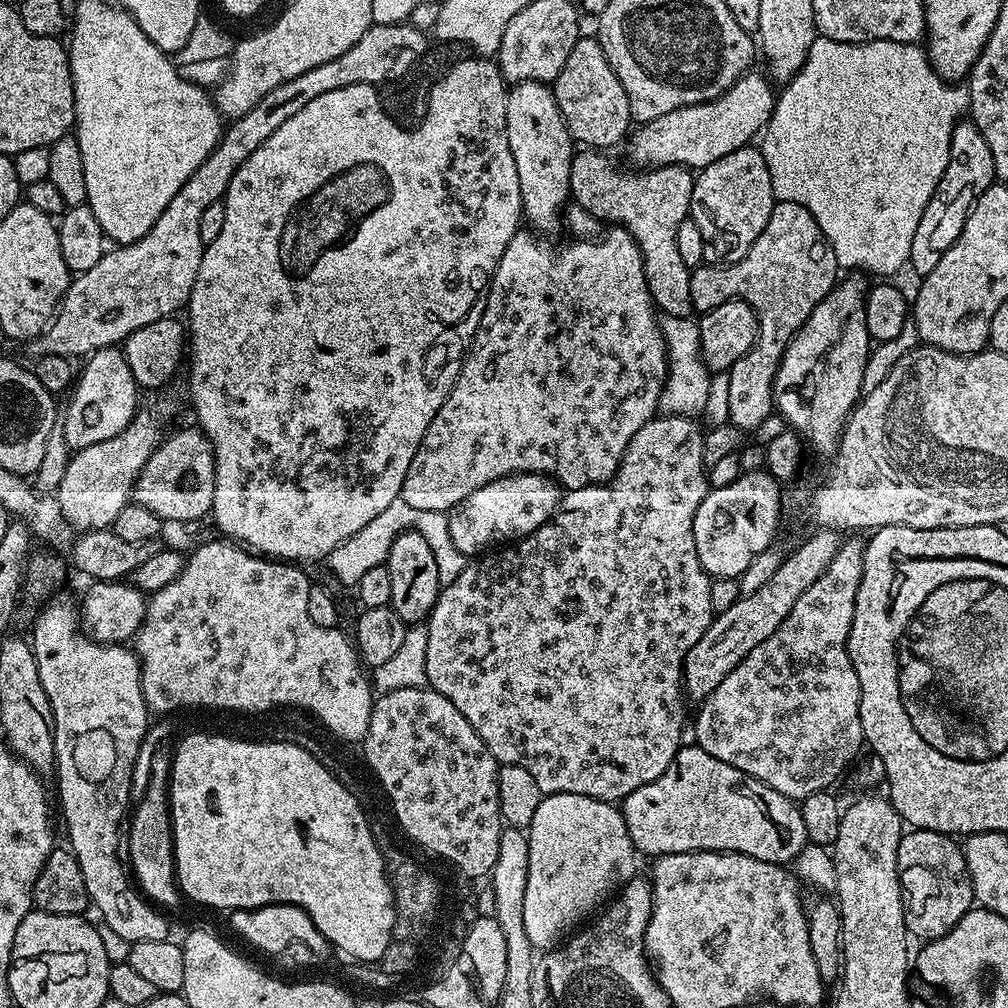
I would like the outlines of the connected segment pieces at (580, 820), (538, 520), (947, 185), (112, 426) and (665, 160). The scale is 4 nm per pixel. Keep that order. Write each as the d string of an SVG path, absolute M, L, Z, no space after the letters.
M549 792L541 799L526 835L529 858L526 894L522 898L522 926L526 926L526 938L533 949L551 949L557 941L583 925L584 916L591 917L617 889L637 875L638 853L632 844L630 832L626 830L623 811L615 803L595 800L586 794Z
M518 472L474 490L470 498L448 513L450 542L469 558L479 557L497 546L521 540L552 519L560 505L562 489L555 480L534 472Z
M971 122L957 124L950 144L950 162L930 198L926 202L926 210L922 210L922 222L918 222L918 230L914 230L914 242L910 242L908 264L923 278L938 266L942 254L956 244L958 234L962 234L962 226L968 217L968 209L975 204L977 198L996 180L994 170L994 154L990 154L990 146L986 146L986 138L976 125Z
M113 346L93 352L83 361L84 369L79 369L74 380L74 387L67 397L68 409L63 409L62 423L69 449L85 448L94 442L106 442L126 430L126 426L138 411L134 374L126 366L126 358L119 347Z
M756 71L745 72L738 78L738 82L734 82L734 86L730 86L722 95L710 102L682 106L678 110L670 110L670 114L662 114L662 118L654 118L649 124L639 125L631 133L632 145L628 148L629 158L636 163L633 165L640 170L661 168L667 164L678 164L682 168L699 170L710 166L710 162L718 162L718 158L726 158L726 154L730 154L734 150L749 147L770 122L777 97L769 77L763 71L760 71L761 73Z

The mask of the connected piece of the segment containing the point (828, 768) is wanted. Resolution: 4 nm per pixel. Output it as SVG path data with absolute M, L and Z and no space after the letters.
M845 539L841 543L838 554L834 554L834 558L826 566L826 570L818 578L818 582L814 582L814 586L810 586L810 590L806 590L806 594L802 594L802 598L798 598L798 602L794 602L794 610L790 610L790 614L786 614L786 622L782 622L782 626L778 626L778 630L774 630L774 634L770 634L770 638L766 638L766 642L754 646L754 650L750 650L750 654L746 654L746 658L742 662L738 662L738 666L734 666L734 670L730 670L730 674L726 674L726 678L722 678L721 684L714 686L712 693L699 705L700 713L696 716L695 743L702 750L706 750L706 754L714 754L714 758L727 764L733 764L738 770L758 778L774 790L778 790L778 794L788 796L797 802L805 800L815 792L831 789L833 787L831 784L835 782L836 776L842 775L847 770L848 763L859 754L860 747L863 749L866 744L860 721L858 674L854 674L854 666L850 662L848 653L848 635L850 626L854 622L854 602L858 594L858 586L862 582L864 545L863 539Z

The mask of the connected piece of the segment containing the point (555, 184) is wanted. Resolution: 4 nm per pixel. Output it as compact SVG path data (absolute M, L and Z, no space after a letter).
M533 80L519 81L508 94L506 122L510 154L514 154L514 166L518 166L518 186L524 207L523 219L533 233L559 233L562 228L564 206L570 200L568 183L574 141L558 110L558 102L551 87Z

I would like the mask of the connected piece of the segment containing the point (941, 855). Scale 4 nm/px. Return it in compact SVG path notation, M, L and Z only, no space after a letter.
M911 829L900 838L898 866L903 894L904 925L911 937L936 939L946 934L974 906L973 884L965 866L963 847L943 832Z

